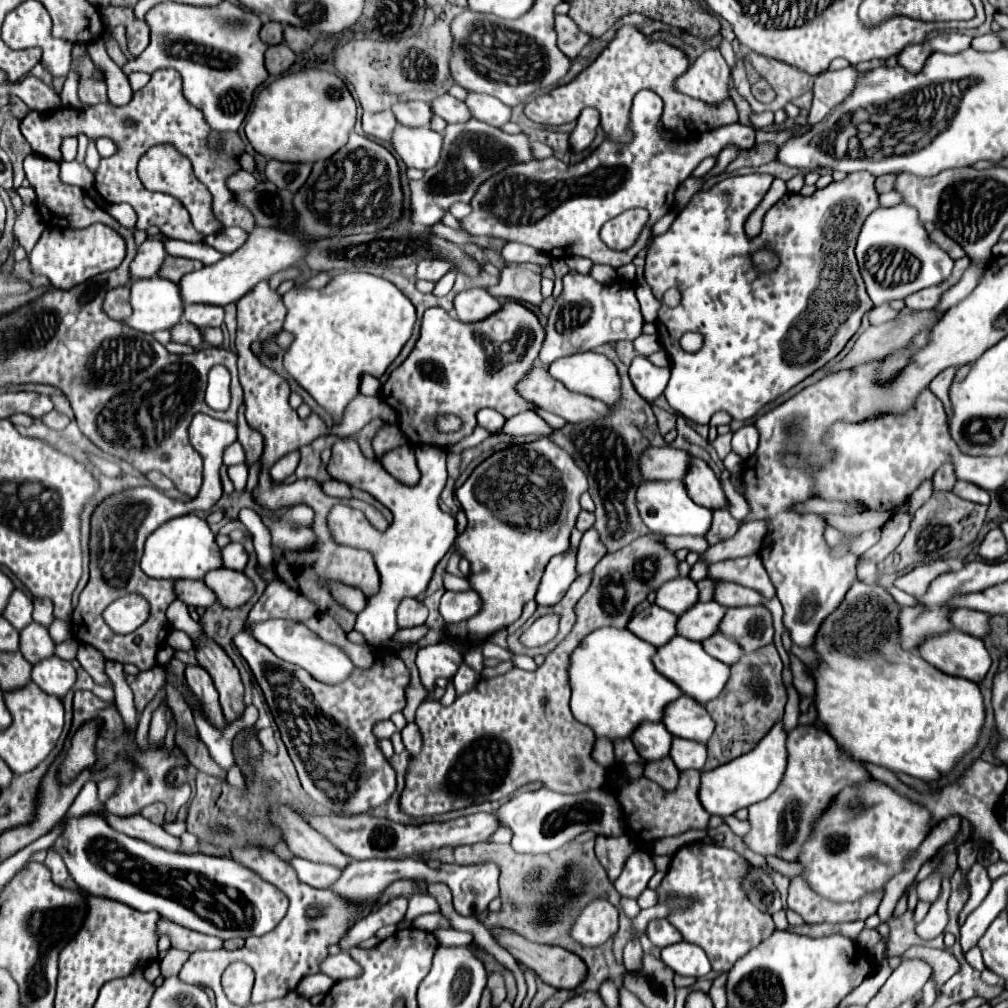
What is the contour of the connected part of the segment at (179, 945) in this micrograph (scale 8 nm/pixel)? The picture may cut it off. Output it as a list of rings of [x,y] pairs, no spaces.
[[[158,920],[158,936],[168,934],[171,940],[171,946],[178,950],[188,950],[188,952],[196,952],[196,950],[220,950],[224,946],[224,940],[216,938],[216,936],[206,936],[194,930],[188,930],[184,926],[178,926],[170,920]]]

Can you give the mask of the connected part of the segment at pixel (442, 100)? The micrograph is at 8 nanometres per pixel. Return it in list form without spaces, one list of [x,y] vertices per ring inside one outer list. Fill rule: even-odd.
[[[450,94],[440,96],[430,106],[432,106],[434,114],[442,116],[448,124],[464,124],[464,122],[468,122],[472,118],[472,114],[466,108],[466,104],[462,100],[458,100],[458,98],[450,96]]]

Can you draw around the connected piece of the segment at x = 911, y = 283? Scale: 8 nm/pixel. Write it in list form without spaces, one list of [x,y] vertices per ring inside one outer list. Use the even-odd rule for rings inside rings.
[[[898,204],[892,208],[876,208],[862,224],[862,230],[858,234],[858,242],[856,242],[856,258],[858,258],[858,266],[860,266],[860,274],[864,278],[868,296],[872,298],[874,306],[886,304],[890,300],[898,300],[904,298],[908,294],[914,294],[922,288],[930,288],[930,286],[938,286],[944,280],[948,280],[952,276],[952,268],[954,268],[954,260],[950,256],[946,256],[946,252],[942,252],[930,238],[928,232],[924,230],[922,222],[918,220],[918,212],[914,212],[914,208],[906,206],[906,204]],[[884,254],[908,254],[908,260],[918,260],[920,266],[916,270],[916,276],[912,276],[908,282],[900,282],[894,286],[882,286],[876,278],[876,270],[874,266],[880,264],[880,256]]]

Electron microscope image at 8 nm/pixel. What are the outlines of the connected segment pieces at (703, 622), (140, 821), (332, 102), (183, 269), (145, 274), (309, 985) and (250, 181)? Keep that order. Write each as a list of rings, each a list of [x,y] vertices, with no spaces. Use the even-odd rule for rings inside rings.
[[[698,602],[696,608],[690,608],[686,616],[680,616],[678,620],[678,634],[694,640],[694,642],[704,642],[706,638],[714,636],[720,628],[720,622],[726,614],[726,606],[714,602]]]
[[[106,812],[106,816],[110,816],[110,822],[114,824],[114,828],[118,828],[118,832],[126,832],[128,836],[134,836],[138,840],[144,840],[152,846],[158,846],[158,848],[164,848],[164,850],[170,850],[170,852],[178,852],[182,842],[180,838],[168,834],[162,826],[146,820],[144,816],[130,816],[130,818],[118,818],[118,816],[112,816]]]
[[[300,70],[278,76],[264,86],[246,116],[244,132],[250,146],[266,156],[286,162],[316,162],[332,156],[348,140],[356,122],[356,102],[346,82],[326,70]]]
[[[168,256],[166,264],[162,266],[162,272],[160,276],[162,278],[168,278],[172,282],[178,282],[184,274],[188,272],[194,272],[194,270],[201,269],[203,264],[198,260],[188,260],[188,258],[174,258],[174,256]]]
[[[146,240],[138,246],[138,254],[134,262],[130,264],[132,280],[136,278],[154,278],[164,264],[168,252],[164,248],[162,240]]]
[[[310,974],[300,980],[296,992],[304,998],[312,998],[316,994],[326,994],[332,988],[332,984],[334,984],[334,980],[326,978],[324,974]]]
[[[236,170],[236,172],[230,174],[228,180],[226,180],[226,186],[228,186],[232,192],[242,192],[242,190],[246,190],[246,188],[254,188],[254,184],[256,184],[256,178],[254,178],[250,172],[246,172],[246,170]]]

